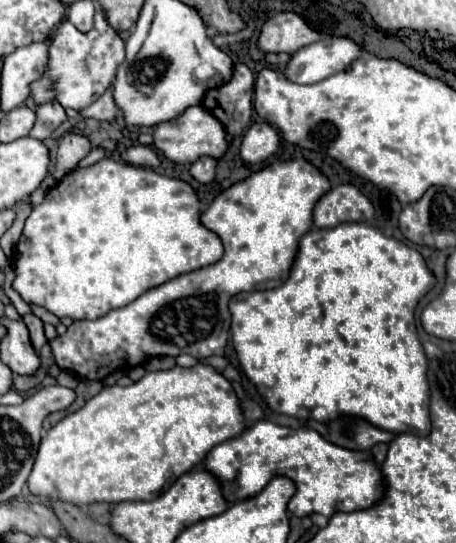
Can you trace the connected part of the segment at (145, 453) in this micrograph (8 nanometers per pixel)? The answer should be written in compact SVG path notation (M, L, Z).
M197 363L191 369L151 371L129 387L113 385L103 389L79 411L53 425L39 443L27 487L31 495L73 505L151 501L167 491L179 475L199 465L217 443L237 437L243 429L245 423L235 389L213 367Z

